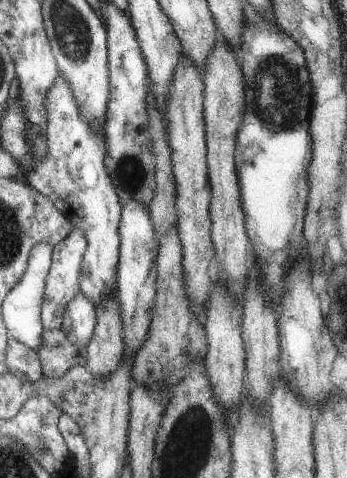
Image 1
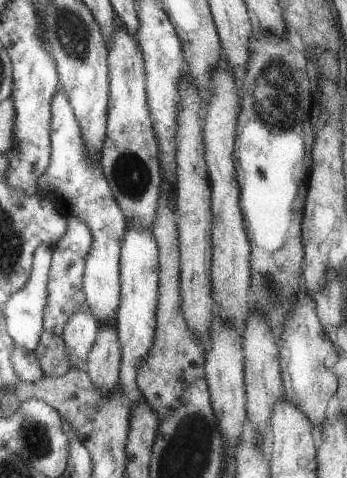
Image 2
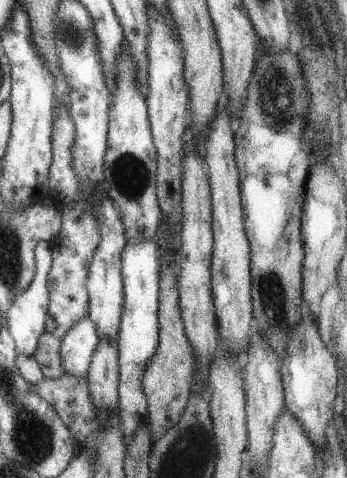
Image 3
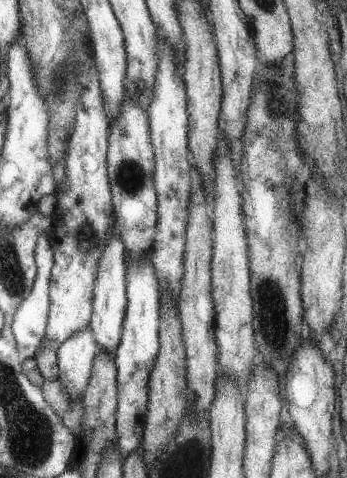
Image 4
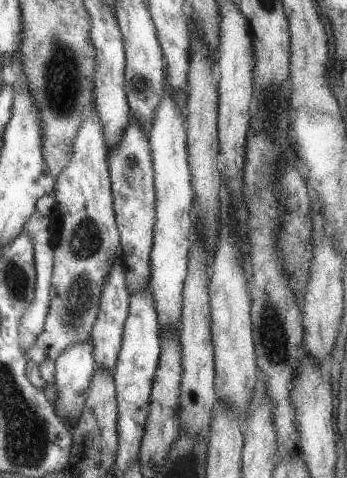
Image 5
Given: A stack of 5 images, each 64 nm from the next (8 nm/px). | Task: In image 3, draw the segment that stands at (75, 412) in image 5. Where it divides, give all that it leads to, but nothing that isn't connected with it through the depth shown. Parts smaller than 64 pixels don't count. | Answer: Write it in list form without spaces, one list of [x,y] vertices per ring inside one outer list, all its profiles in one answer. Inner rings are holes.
[[[89,318],[79,320],[69,328],[69,332],[61,340],[61,366],[65,374],[85,380],[87,378],[87,368],[91,364],[93,352],[99,344],[97,330]]]

